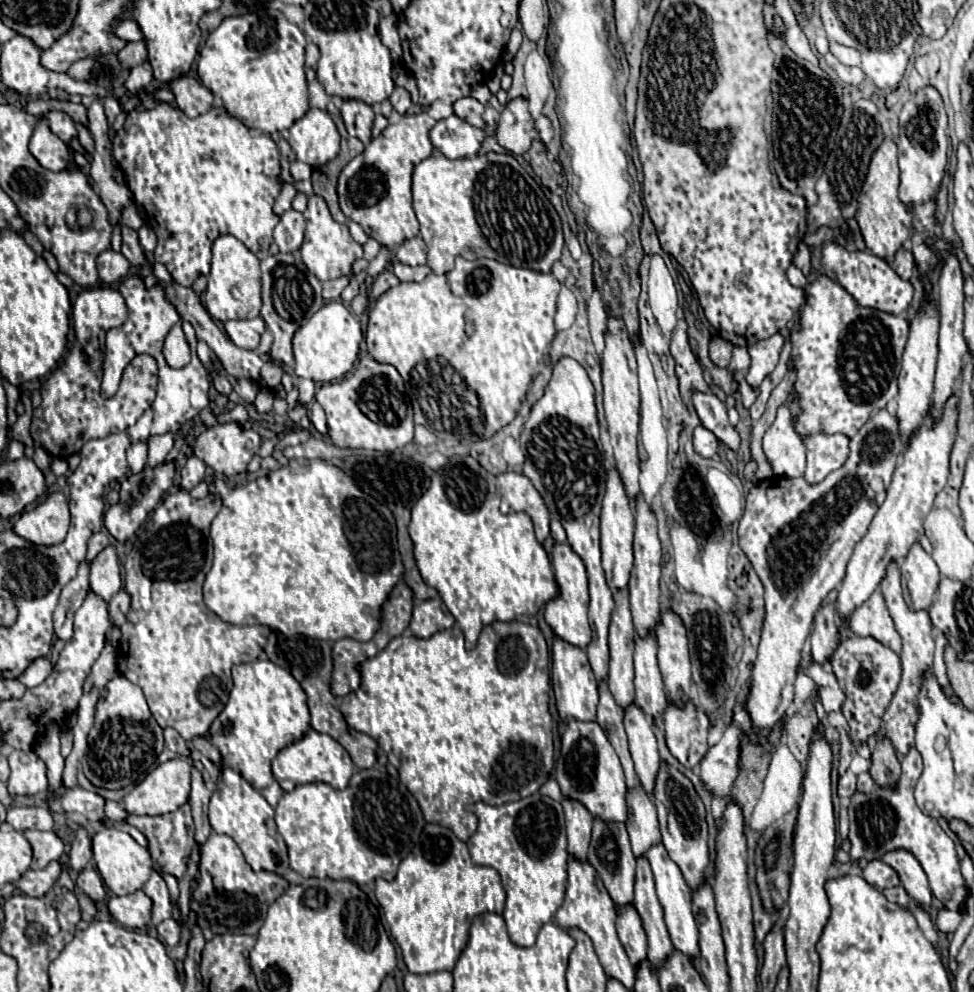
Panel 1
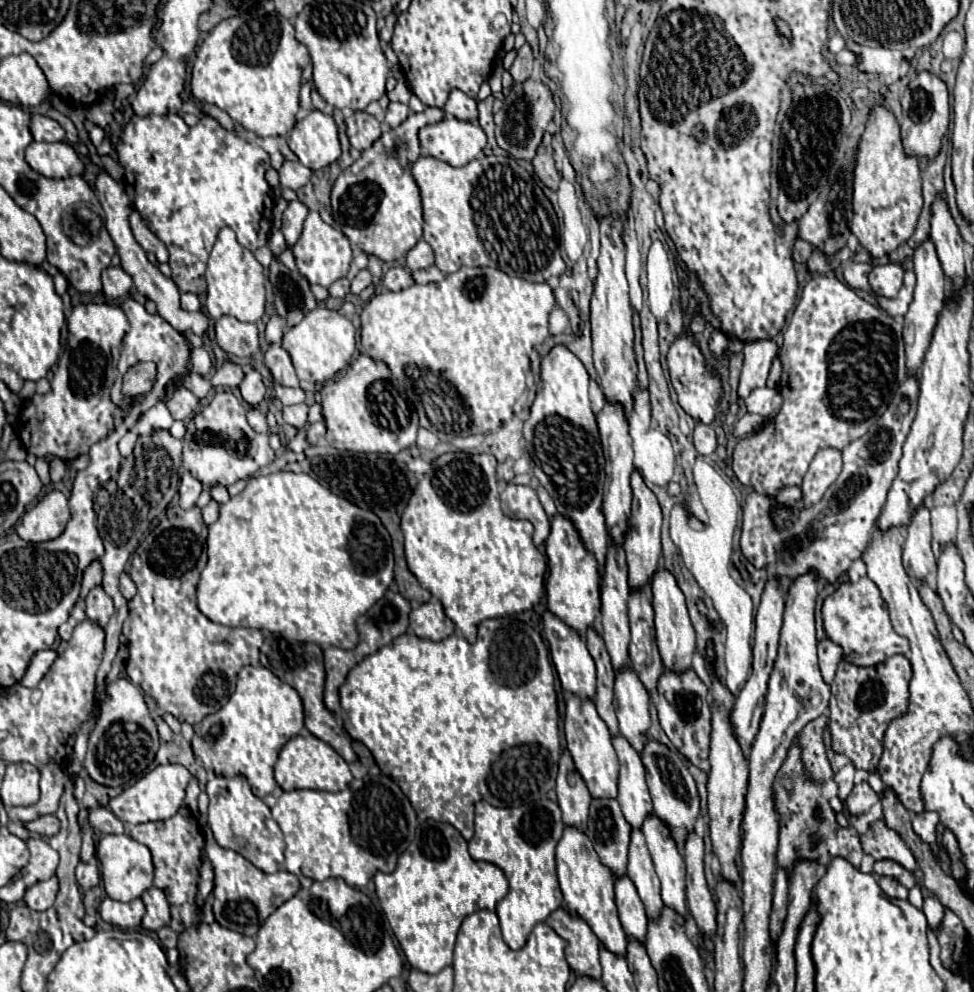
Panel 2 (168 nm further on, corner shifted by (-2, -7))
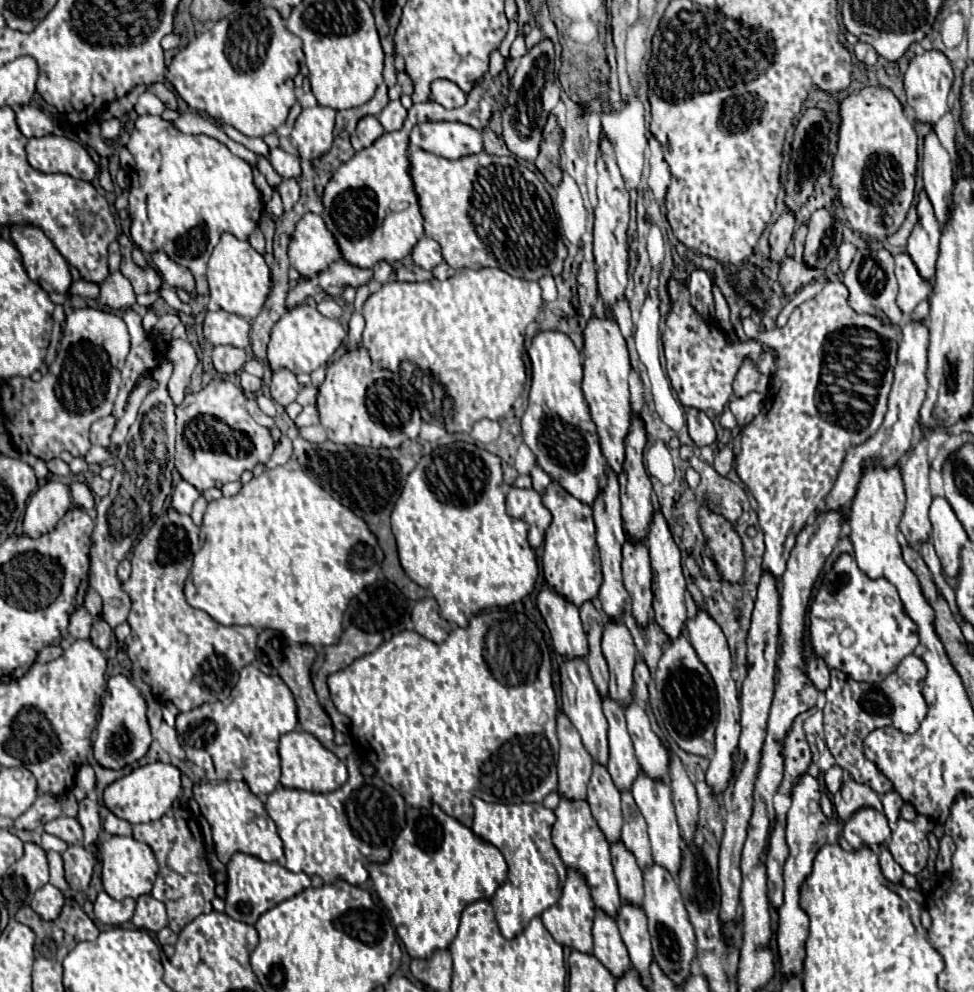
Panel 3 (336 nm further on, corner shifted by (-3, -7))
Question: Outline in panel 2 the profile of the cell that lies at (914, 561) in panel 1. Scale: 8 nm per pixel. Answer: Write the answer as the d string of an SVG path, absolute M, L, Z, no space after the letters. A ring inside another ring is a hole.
M921 505L907 525L903 543L903 565L913 581L925 581L927 573L935 571L935 557L931 551L931 519L929 509Z

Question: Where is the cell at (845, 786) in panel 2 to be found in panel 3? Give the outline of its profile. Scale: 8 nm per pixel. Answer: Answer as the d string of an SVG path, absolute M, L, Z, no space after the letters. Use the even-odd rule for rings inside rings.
M834 765L832 769L828 769L824 773L824 783L826 783L828 793L834 795L836 791L840 791L840 787L842 787L842 769L838 765Z

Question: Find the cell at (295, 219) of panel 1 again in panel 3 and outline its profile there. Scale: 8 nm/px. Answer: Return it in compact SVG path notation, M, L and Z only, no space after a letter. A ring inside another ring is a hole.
M284 179L282 185L278 187L278 193L282 197L284 203L284 211L292 211L292 207L298 203L300 199L300 187L296 179Z

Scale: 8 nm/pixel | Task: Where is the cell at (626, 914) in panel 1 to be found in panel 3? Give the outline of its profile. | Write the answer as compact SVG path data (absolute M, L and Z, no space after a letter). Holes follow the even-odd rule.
M624 843L610 845L614 875L618 881L618 891L622 903L636 903L640 907L640 895L644 895L644 887L640 887L640 867L630 851L626 851Z

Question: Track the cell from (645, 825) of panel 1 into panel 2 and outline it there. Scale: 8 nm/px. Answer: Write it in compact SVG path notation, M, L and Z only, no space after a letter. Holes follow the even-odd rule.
M613 737L613 747L619 757L619 793L617 801L621 805L621 811L631 827L641 827L643 819L653 813L649 789L645 783L645 767L641 763L639 753L633 749L633 745L623 737Z

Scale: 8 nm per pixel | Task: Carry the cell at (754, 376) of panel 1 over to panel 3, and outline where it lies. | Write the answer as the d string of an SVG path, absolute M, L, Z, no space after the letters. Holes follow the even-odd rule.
M746 357L738 375L736 375L736 379L734 379L734 395L746 397L752 391L766 393L766 389L768 389L768 385L762 379L762 373L756 369L756 363L750 357Z

